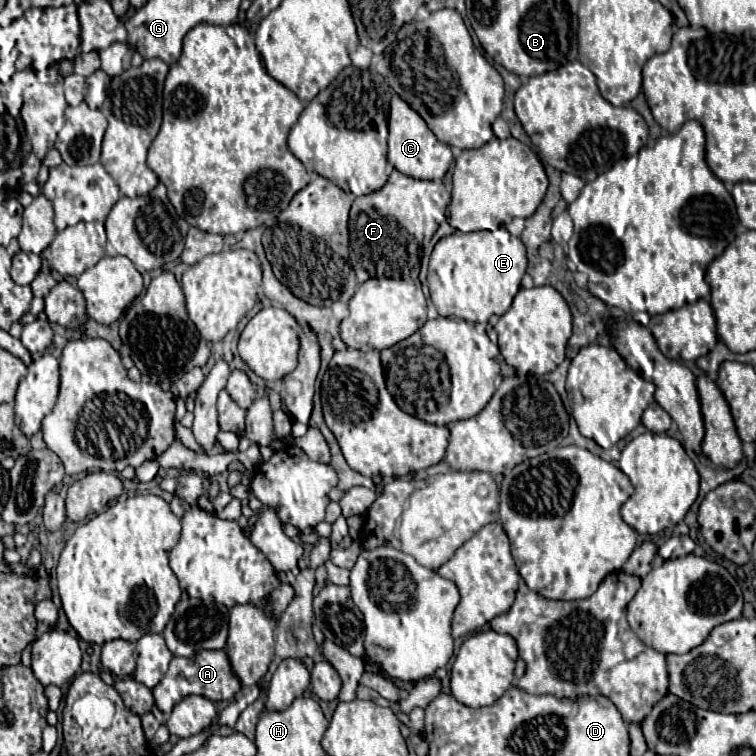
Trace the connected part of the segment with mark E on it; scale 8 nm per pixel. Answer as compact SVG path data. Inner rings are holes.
M496 229L494 233L490 231L476 231L476 233L452 233L448 237L442 237L430 257L430 269L428 269L428 289L430 289L430 299L436 307L436 311L442 317L456 317L464 321L474 321L474 323L486 323L492 315L504 315L512 299L521 286L522 277L526 273L528 260L526 247L518 237L512 237L506 229Z

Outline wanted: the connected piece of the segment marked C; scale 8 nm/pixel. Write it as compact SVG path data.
M392 95L390 103L390 137L388 137L388 163L398 169L400 173L414 177L414 179L432 179L438 181L446 175L450 163L452 163L452 151L446 143L440 143L436 135L426 127L424 119L408 107L398 95Z

